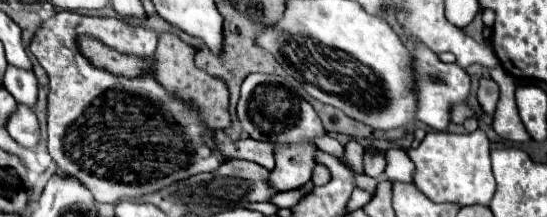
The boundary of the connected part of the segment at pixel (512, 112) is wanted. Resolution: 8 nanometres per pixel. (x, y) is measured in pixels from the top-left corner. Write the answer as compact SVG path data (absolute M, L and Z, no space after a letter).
M501 65L489 69L491 79L499 85L499 101L493 113L493 129L499 137L507 141L531 141L529 133L525 131L517 105L515 105L515 79L503 71Z

